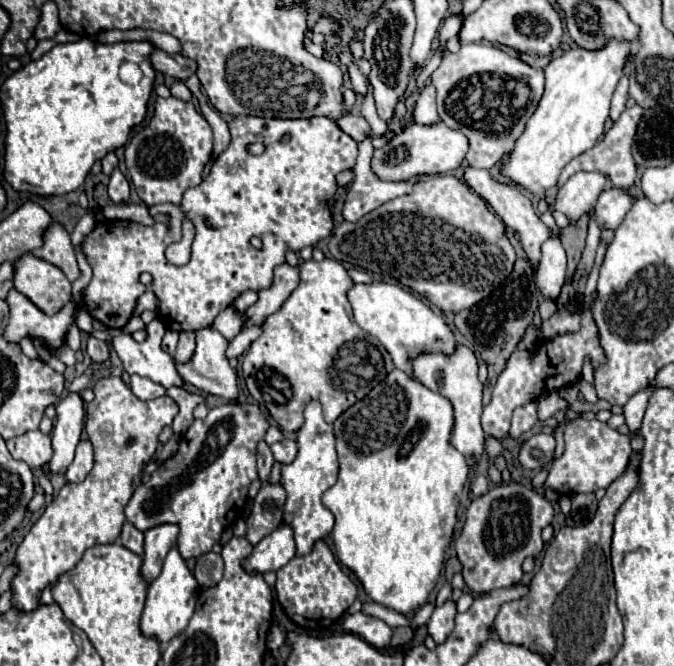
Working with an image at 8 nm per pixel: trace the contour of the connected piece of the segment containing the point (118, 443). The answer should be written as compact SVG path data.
M101 378L93 386L95 398L87 404L87 420L85 420L85 432L95 448L95 466L89 472L89 476L83 482L69 482L65 484L55 500L45 508L43 516L33 524L25 540L17 548L15 564L19 566L19 574L15 576L11 588L13 588L13 606L21 608L23 612L37 608L41 590L51 582L57 580L59 574L69 572L83 556L85 548L91 548L95 544L111 544L121 536L121 528L125 524L125 504L133 496L135 486L143 478L143 470L147 462L153 458L157 450L157 436L163 430L163 426L169 426L179 412L177 404L169 396L161 396L155 400L139 400L121 378Z

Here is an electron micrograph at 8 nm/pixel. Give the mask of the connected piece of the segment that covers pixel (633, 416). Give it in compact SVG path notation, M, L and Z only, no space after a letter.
M645 386L643 390L639 390L625 406L623 406L623 416L625 416L625 422L629 426L631 432L635 432L643 420L643 414L645 414L645 408L647 408L647 400L649 396L653 394L655 386Z

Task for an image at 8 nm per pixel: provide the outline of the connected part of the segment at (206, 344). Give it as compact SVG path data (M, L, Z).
M213 326L201 328L195 334L197 334L197 352L193 352L189 362L175 362L179 376L203 392L209 392L209 394L235 402L237 400L237 372L229 366L229 360L225 358L227 340Z

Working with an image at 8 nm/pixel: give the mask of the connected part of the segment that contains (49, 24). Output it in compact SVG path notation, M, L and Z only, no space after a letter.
M47 2L41 8L41 22L35 28L35 38L43 40L43 38L55 38L55 34L61 30L59 24L59 14L57 14L57 6L53 2Z

